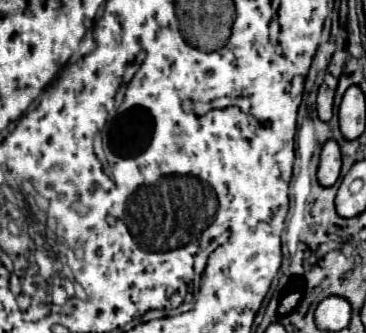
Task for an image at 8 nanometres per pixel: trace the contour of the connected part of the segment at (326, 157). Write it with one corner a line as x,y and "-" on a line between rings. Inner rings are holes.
327,140
323,146
323,152
321,152
321,164
317,170
319,184
323,184
323,186
335,184
339,178
339,170
341,170
339,144
335,140

